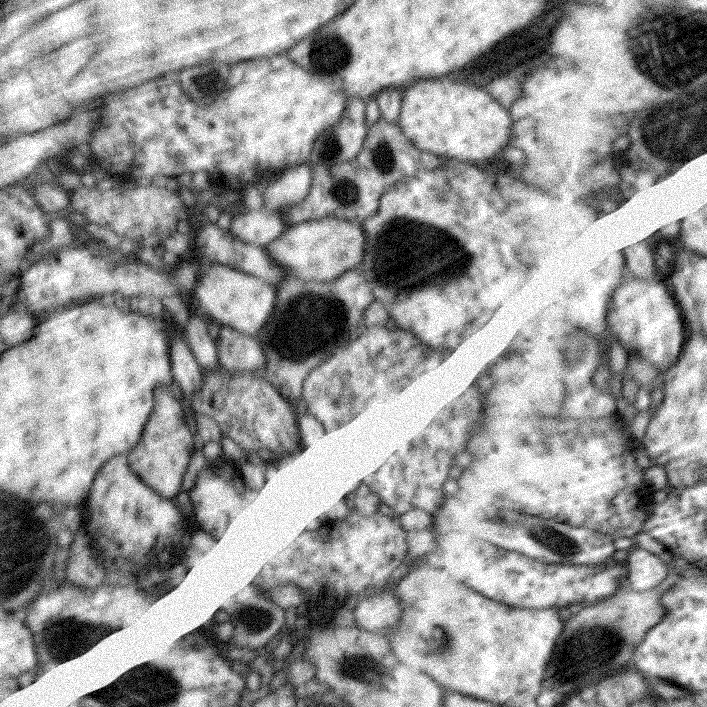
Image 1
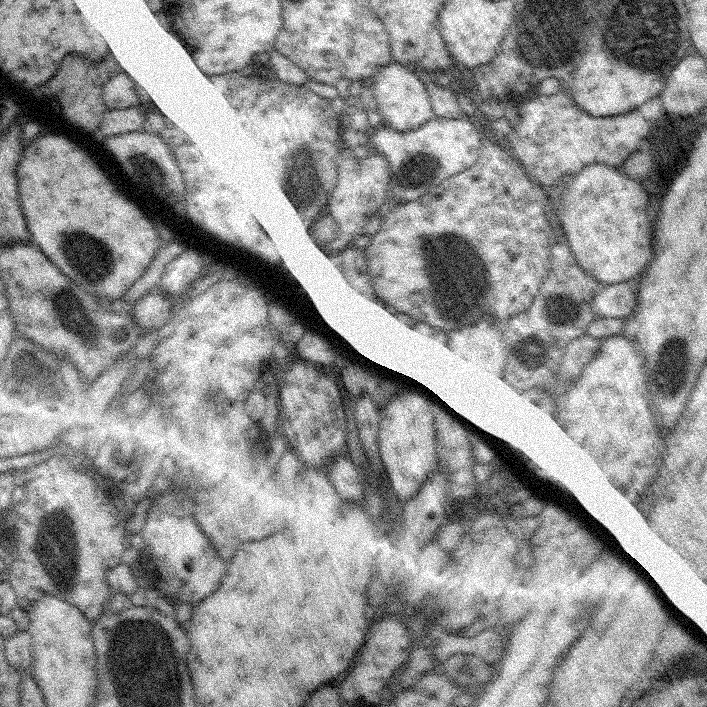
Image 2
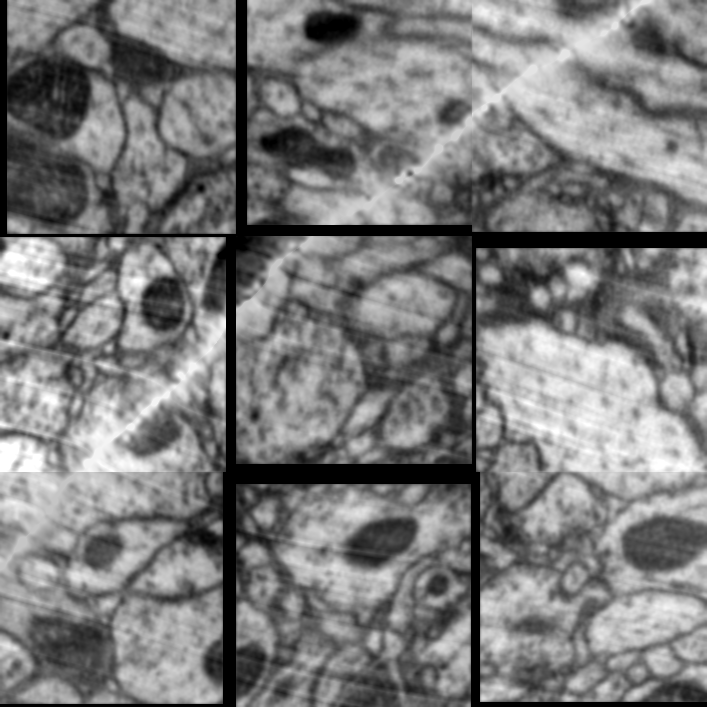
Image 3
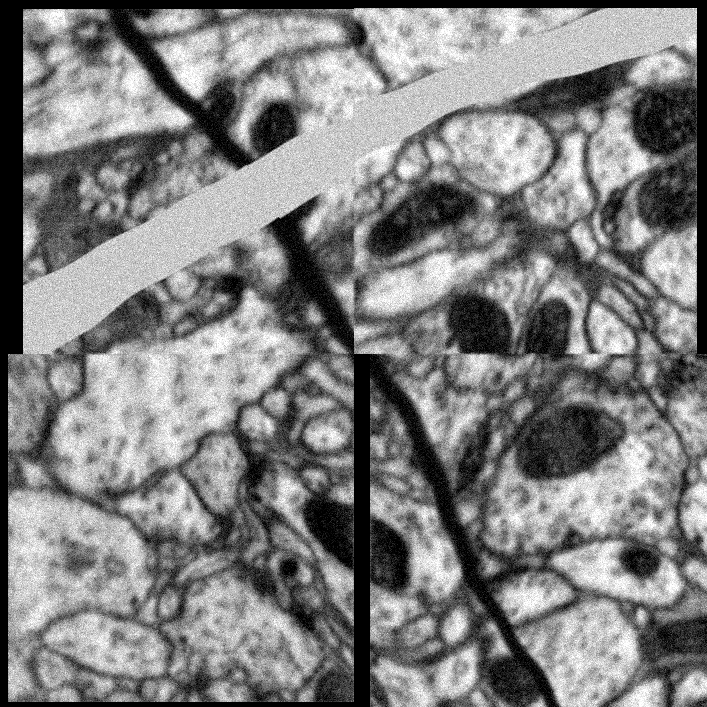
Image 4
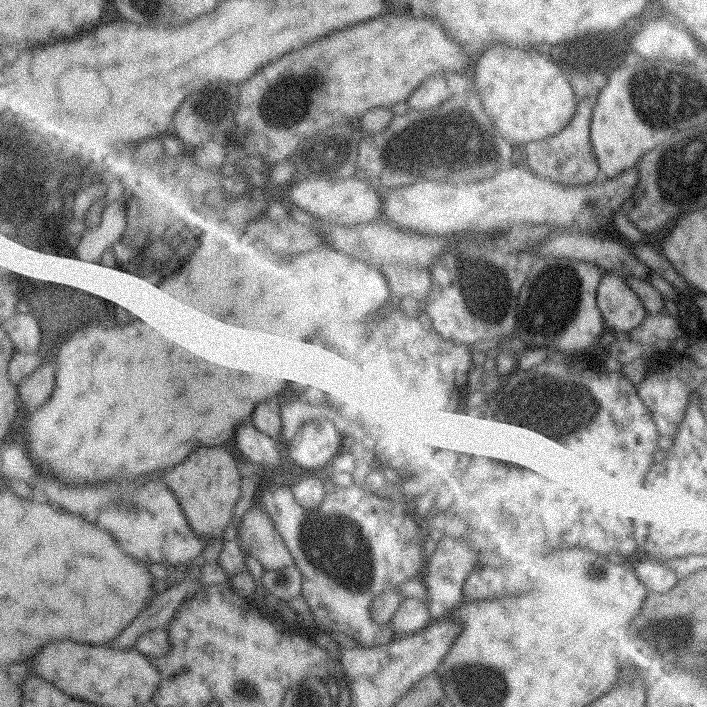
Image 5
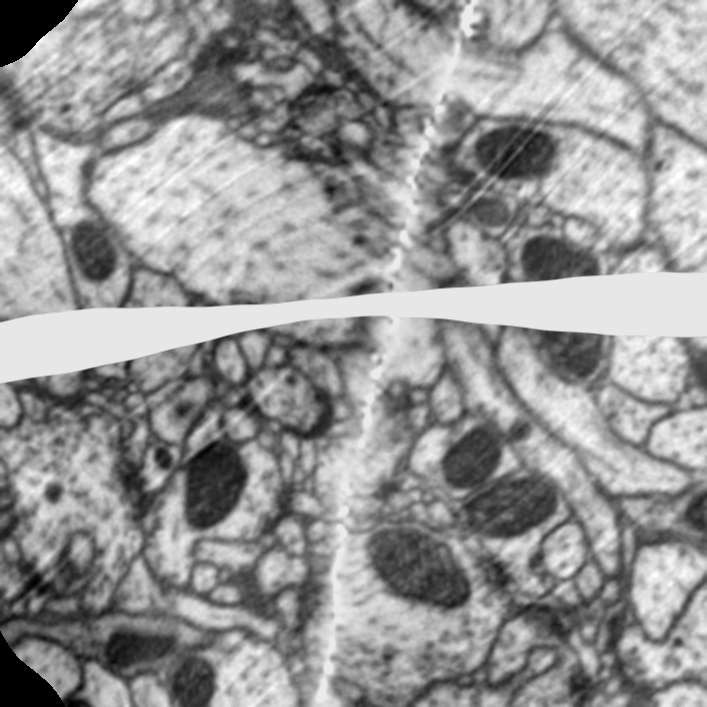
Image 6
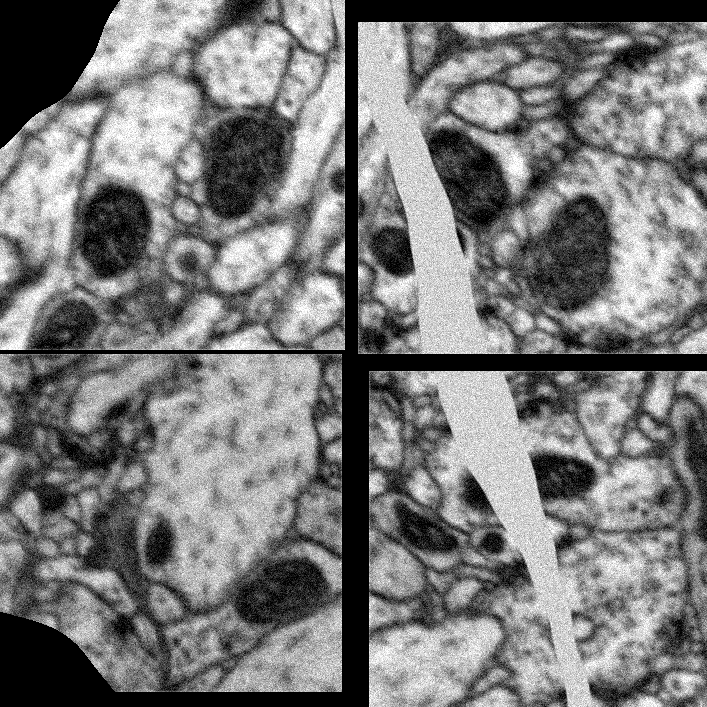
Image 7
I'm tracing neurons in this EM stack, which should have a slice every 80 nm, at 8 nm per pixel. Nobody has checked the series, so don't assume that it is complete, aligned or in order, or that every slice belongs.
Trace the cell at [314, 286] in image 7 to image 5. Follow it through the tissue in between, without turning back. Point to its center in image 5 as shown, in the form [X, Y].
[350, 290]

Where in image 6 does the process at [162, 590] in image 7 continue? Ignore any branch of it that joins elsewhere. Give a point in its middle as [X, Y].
[126, 134]

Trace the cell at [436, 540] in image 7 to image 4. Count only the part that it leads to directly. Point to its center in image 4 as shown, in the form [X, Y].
[282, 536]

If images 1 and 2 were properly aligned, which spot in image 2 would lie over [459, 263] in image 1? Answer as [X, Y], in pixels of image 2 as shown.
[455, 254]

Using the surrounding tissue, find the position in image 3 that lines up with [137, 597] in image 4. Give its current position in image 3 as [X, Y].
[595, 584]

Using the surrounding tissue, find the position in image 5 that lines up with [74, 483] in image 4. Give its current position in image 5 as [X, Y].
[31, 488]

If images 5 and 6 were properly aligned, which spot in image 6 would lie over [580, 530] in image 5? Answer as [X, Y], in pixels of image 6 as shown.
[359, 647]

